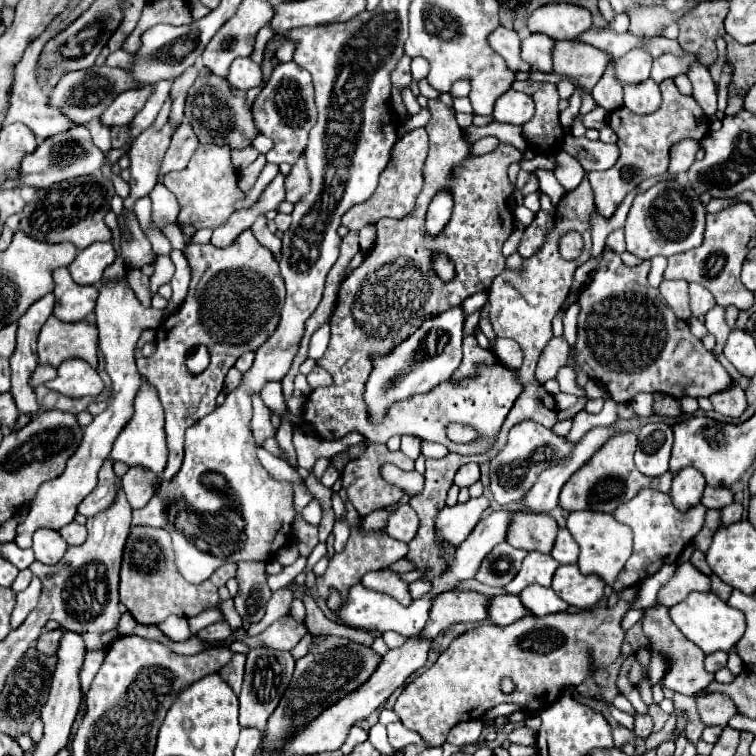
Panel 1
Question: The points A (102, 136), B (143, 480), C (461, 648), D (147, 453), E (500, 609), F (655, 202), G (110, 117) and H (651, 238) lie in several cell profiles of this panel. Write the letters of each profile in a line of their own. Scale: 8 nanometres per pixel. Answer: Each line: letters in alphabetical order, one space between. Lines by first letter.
A
B
C
D
E
F H
G

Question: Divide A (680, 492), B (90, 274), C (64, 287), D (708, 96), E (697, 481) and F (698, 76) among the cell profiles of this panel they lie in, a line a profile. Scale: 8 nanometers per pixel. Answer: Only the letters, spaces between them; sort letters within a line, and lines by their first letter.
A E
B
C
D F

